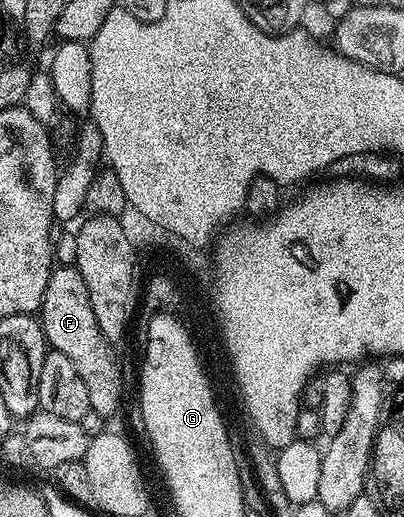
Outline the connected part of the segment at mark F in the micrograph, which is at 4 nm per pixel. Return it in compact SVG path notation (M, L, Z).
M73 264L55 265L48 276L48 288L44 288L44 300L40 311L42 331L50 350L64 352L76 367L84 389L88 391L88 404L101 418L110 420L122 406L122 370L118 367L115 347L106 341L96 324L96 312L92 312L92 300L80 276L78 267Z

